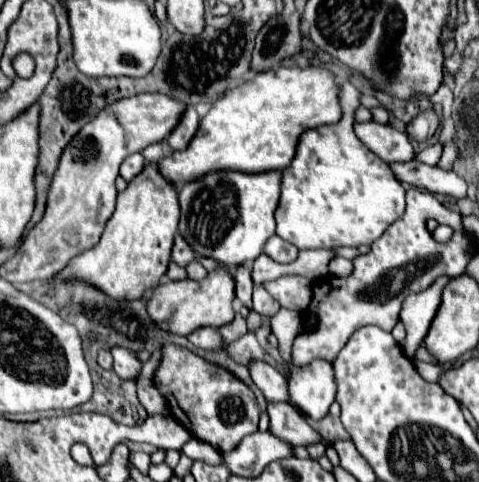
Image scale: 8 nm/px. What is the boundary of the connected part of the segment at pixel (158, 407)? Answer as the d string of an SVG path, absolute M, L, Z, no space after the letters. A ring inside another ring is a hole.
M161 350L151 354L151 358L143 364L139 380L137 380L137 396L149 414L169 414L165 398L153 388L153 382L151 382L159 362L161 362Z

